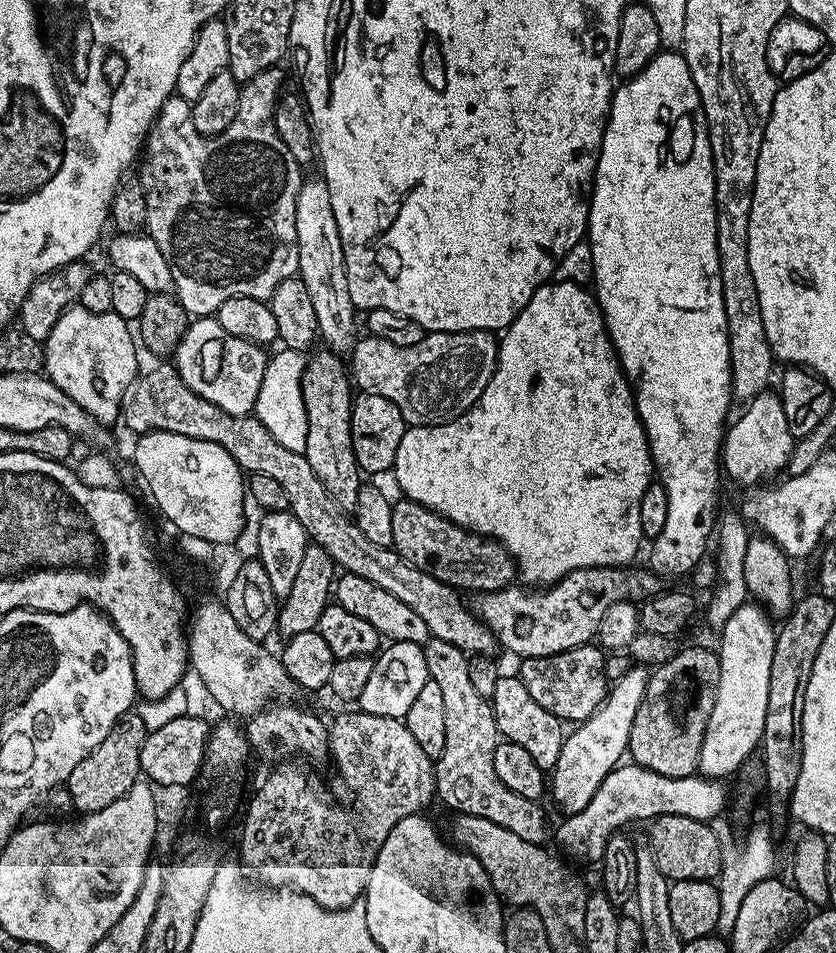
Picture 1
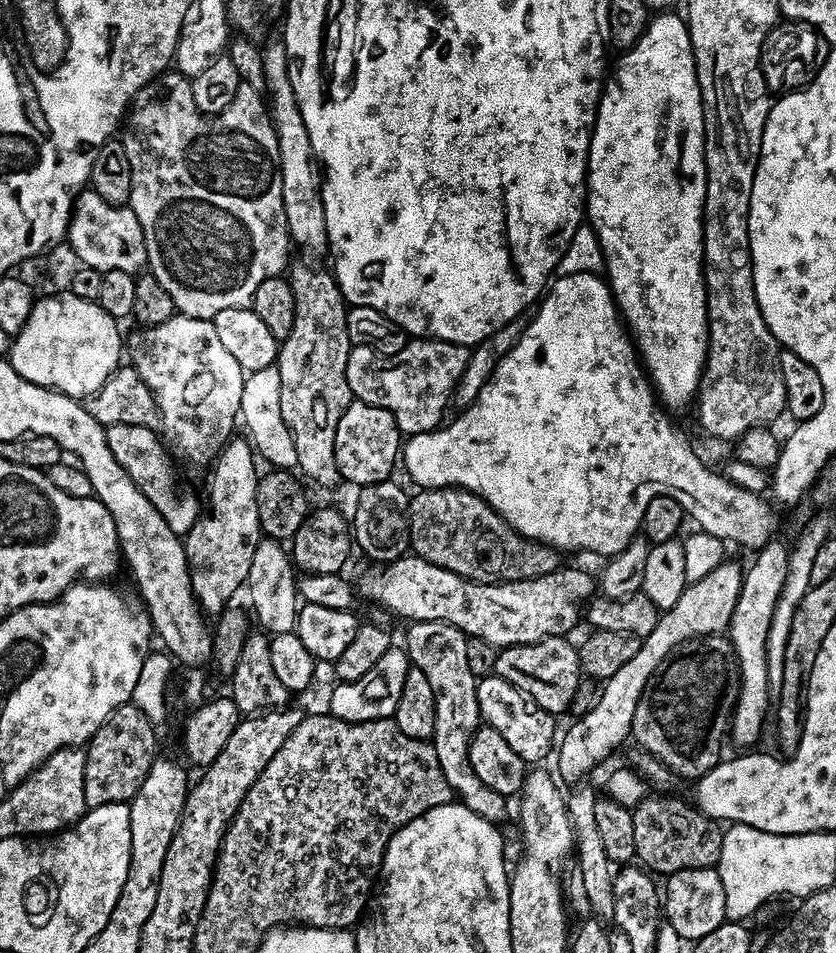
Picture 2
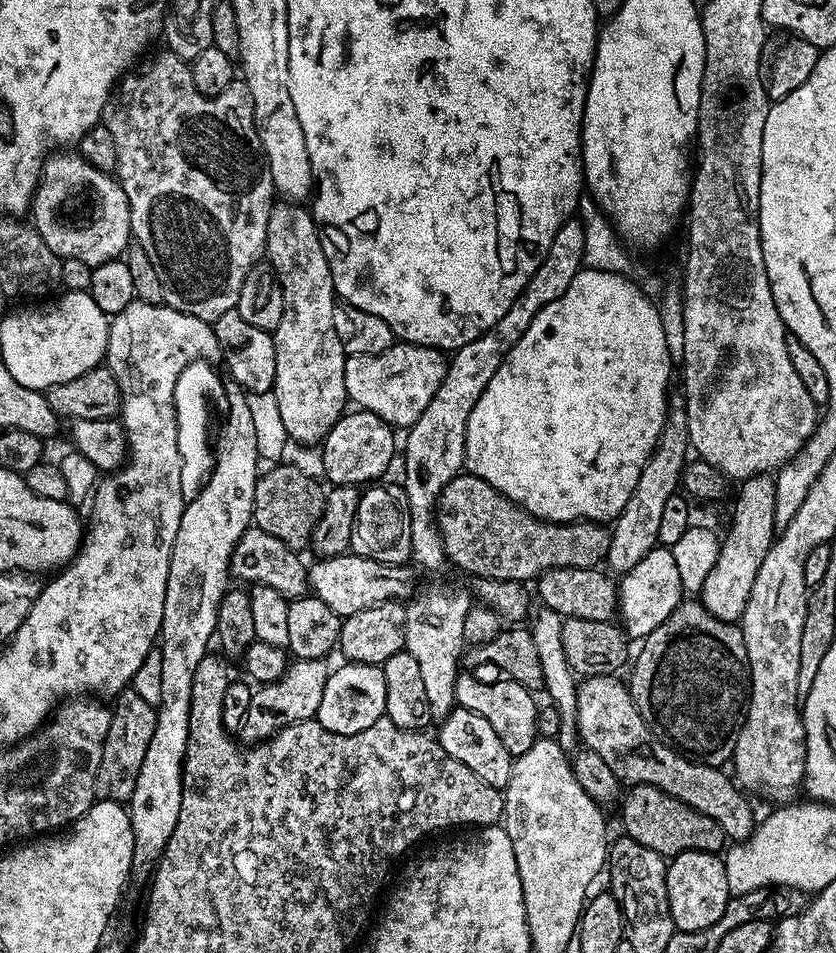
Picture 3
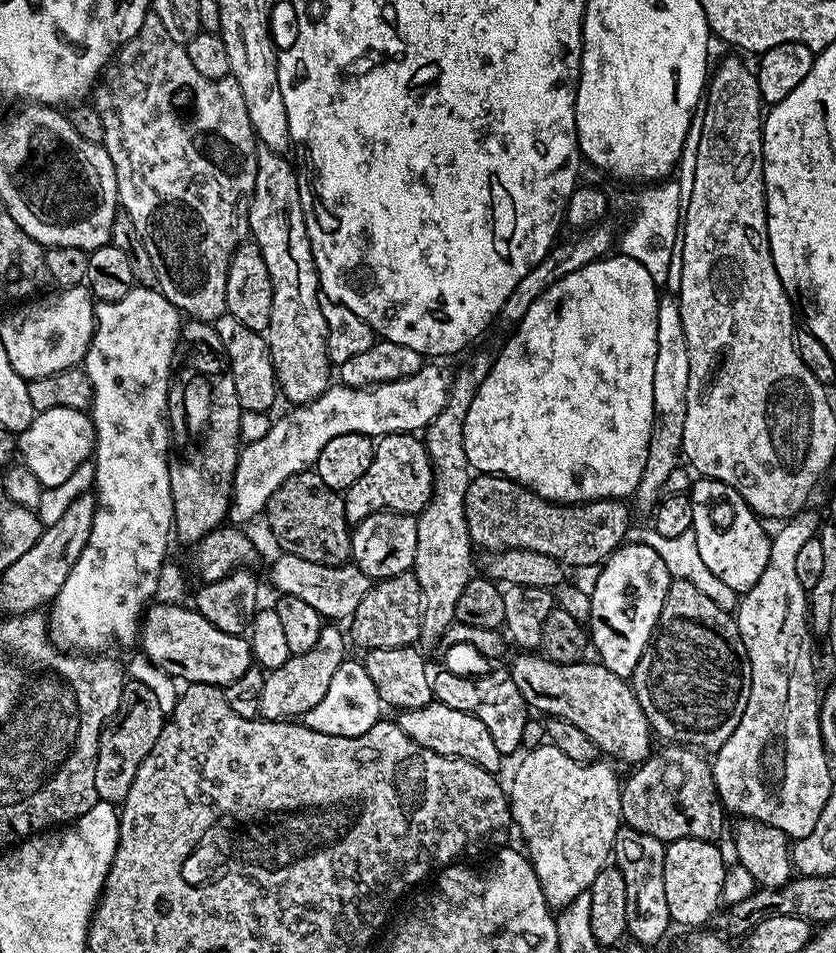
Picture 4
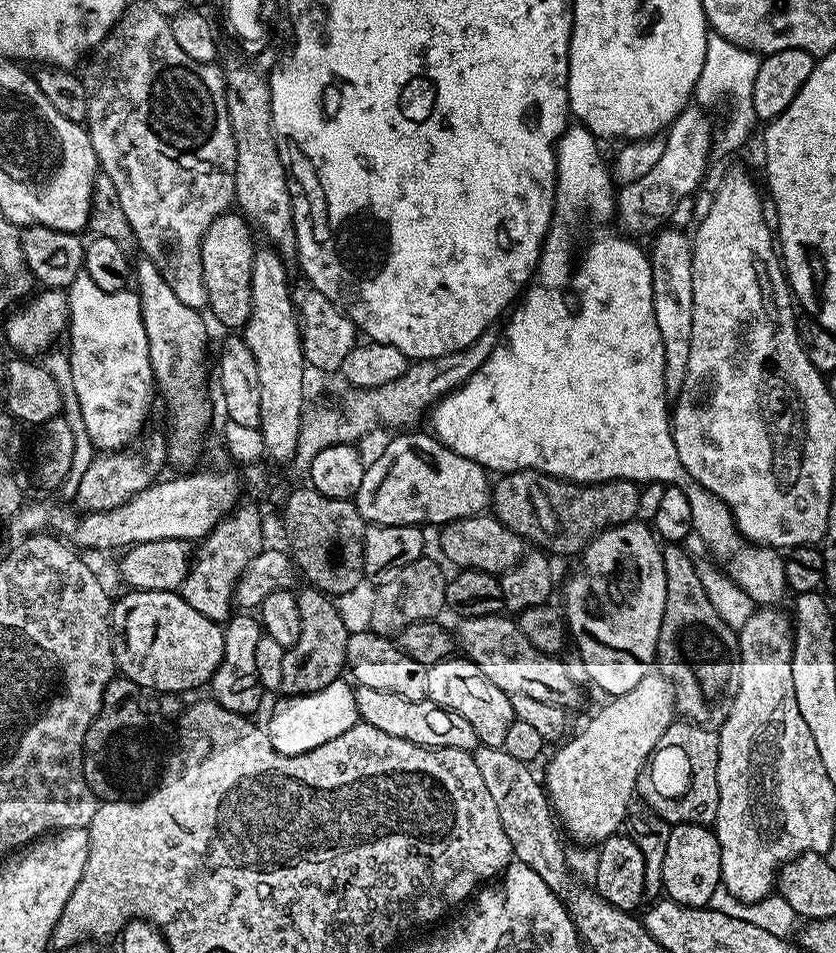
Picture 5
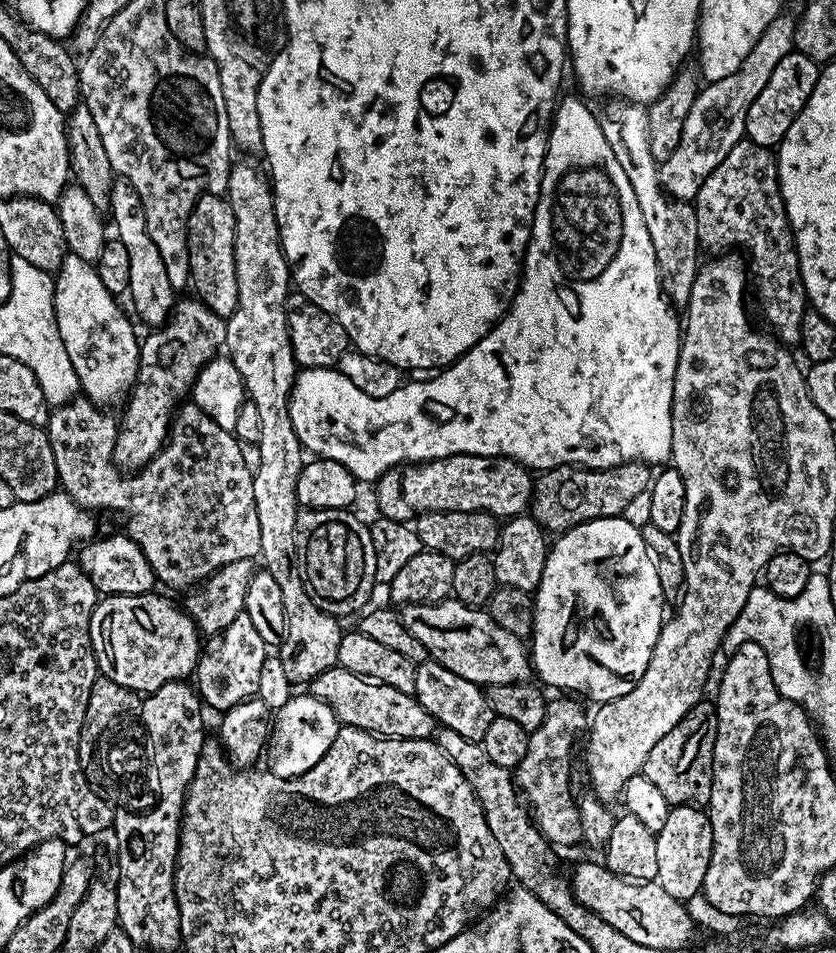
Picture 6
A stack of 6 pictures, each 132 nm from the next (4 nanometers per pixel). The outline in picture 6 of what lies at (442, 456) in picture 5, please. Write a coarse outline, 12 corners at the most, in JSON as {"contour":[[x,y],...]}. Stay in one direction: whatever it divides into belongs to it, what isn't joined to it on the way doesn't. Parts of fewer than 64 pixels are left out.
{"contour":[[505,456],[391,468],[379,515],[529,511],[533,473]]}

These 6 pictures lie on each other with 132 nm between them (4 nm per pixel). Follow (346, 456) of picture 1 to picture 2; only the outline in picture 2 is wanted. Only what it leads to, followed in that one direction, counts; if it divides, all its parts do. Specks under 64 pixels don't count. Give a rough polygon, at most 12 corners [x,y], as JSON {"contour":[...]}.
{"contour":[[293,263],[282,418],[299,471],[341,483],[348,308],[331,271]]}

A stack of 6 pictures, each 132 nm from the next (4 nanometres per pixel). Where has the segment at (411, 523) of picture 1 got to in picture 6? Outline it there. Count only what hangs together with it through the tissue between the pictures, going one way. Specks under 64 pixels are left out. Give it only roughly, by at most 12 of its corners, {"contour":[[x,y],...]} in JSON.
{"contour":[[631,460],[539,473],[530,515],[545,533],[623,516],[654,479]]}

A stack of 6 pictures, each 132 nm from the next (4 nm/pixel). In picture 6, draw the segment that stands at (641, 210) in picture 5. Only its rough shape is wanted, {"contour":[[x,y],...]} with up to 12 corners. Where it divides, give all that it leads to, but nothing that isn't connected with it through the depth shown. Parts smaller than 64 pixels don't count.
{"contour":[[795,15],[776,16],[746,62],[705,83],[660,185],[695,201],[745,139],[750,102],[793,51]]}

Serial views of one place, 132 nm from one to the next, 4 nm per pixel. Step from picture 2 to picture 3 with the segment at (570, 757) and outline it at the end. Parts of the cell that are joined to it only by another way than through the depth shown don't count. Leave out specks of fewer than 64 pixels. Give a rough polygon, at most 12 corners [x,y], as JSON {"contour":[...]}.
{"contour":[[775,479],[741,481],[700,603],[743,616],[776,537]]}

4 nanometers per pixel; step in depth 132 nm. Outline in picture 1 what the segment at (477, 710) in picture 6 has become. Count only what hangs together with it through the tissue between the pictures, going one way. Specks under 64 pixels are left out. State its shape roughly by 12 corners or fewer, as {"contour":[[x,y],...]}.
{"contour":[[519,675],[490,697],[496,730],[552,770],[562,721],[531,698]]}

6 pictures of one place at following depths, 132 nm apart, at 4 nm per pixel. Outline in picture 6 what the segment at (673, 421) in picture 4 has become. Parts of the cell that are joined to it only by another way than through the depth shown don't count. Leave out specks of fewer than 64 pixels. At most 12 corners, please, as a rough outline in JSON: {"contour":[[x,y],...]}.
{"contour":[[645,105],[599,117],[637,195],[664,295],[687,305],[702,258],[696,207],[661,187]]}

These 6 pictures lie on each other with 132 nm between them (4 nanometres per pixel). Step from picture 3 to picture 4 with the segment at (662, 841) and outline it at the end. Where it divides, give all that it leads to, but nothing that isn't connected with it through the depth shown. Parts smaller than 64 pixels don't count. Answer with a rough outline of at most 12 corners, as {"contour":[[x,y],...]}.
{"contour":[[664,746],[620,790],[620,819],[665,842],[719,841],[711,763]]}

